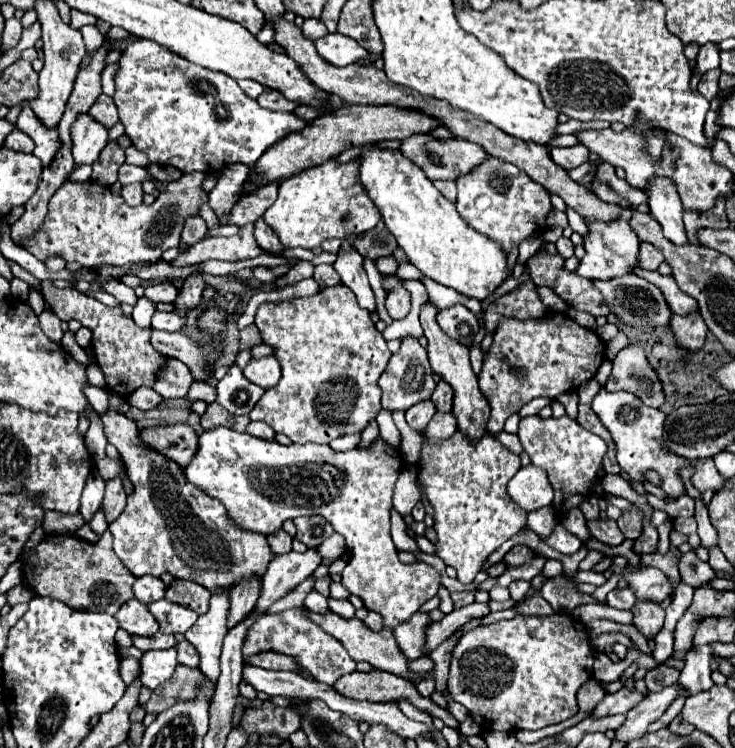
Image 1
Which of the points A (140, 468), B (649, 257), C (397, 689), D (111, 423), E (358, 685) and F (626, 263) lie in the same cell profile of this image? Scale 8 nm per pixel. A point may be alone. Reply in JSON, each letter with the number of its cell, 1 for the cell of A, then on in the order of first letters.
{"A":1,"B":2,"C":3,"D":1,"E":3,"F":4}

